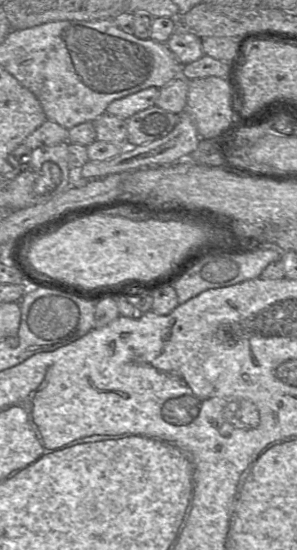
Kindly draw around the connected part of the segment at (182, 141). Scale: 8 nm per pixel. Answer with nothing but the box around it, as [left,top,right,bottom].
[70,110,200,186]

